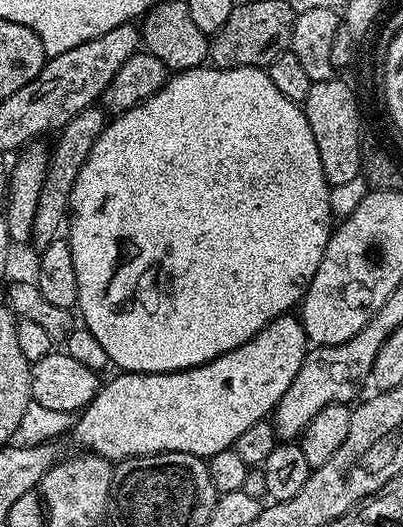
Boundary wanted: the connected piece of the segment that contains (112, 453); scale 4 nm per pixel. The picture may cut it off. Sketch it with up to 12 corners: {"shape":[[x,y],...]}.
{"shape":[[291,313],[184,371],[116,374],[74,420],[112,461],[232,450],[309,350]]}

